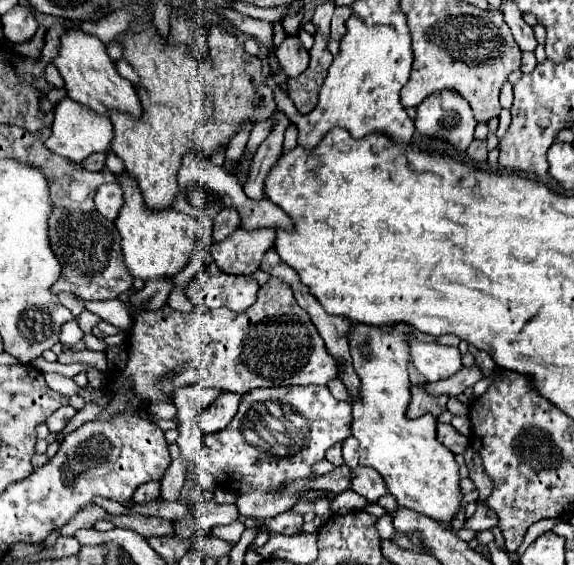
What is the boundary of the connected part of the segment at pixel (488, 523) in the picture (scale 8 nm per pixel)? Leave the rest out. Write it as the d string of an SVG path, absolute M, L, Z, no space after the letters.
M483 505L477 507L475 515L465 519L465 527L473 529L473 531L483 531L483 529L491 529L497 525L497 517L493 517L493 513L489 513Z

